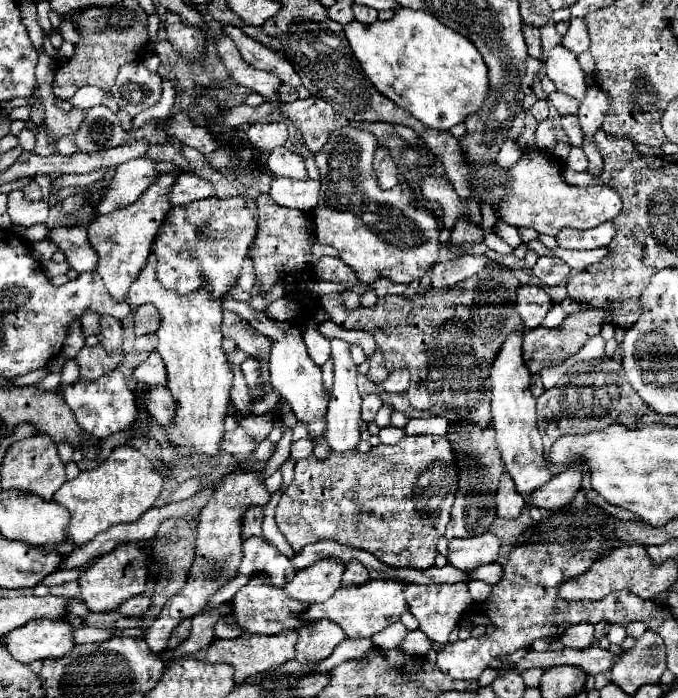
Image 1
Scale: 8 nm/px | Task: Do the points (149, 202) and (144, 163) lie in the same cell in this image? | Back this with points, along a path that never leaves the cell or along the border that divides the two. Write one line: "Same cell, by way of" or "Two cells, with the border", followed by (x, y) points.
Two cells, with the border (111, 213), (116, 209), (124, 208), (136, 202), (141, 197), (141, 194), (144, 194), (145, 190), (149, 189), (149, 186), (158, 182), (162, 173)

